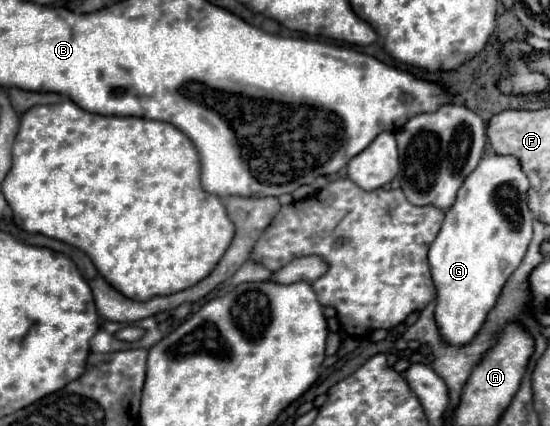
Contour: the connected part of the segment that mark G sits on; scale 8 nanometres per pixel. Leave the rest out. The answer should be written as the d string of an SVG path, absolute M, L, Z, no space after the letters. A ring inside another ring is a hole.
M489 153L479 161L479 167L465 179L463 187L459 189L455 205L445 213L441 231L429 249L429 265L437 289L435 323L439 327L439 335L445 345L461 347L469 345L475 339L475 335L487 321L489 311L497 305L503 285L507 283L511 273L519 267L533 235L533 213L529 211L525 199L527 189L529 181L523 175L517 159Z

